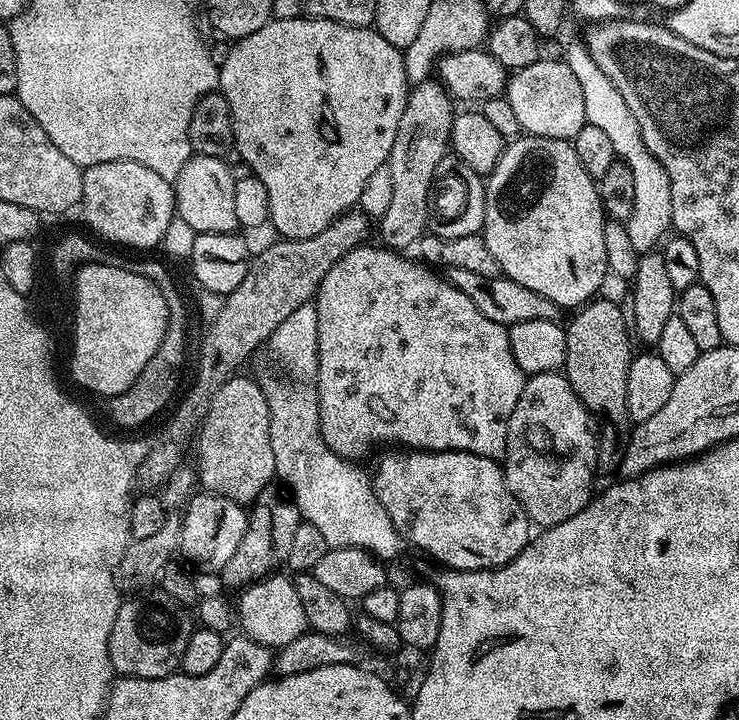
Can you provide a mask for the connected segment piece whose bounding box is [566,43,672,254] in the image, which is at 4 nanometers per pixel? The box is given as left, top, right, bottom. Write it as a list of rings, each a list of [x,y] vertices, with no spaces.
[[[583,43],[574,45],[569,50],[568,56],[566,55],[566,63],[574,73],[574,78],[578,78],[578,86],[582,86],[582,99],[586,101],[588,123],[600,127],[610,137],[610,143],[614,146],[617,157],[634,174],[634,208],[626,221],[630,242],[634,245],[634,250],[638,250],[641,254],[653,251],[669,235],[672,228],[670,178],[657,160],[651,158],[636,160],[638,133],[634,114],[630,114],[630,106],[622,102],[622,94],[618,94],[618,90],[598,68],[594,58],[590,58],[587,47]]]

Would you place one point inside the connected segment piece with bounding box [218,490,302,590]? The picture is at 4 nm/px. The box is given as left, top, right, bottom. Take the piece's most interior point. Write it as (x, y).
(271, 526)

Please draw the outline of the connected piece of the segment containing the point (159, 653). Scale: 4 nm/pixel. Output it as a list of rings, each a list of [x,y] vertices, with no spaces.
[[[155,590],[149,596],[140,596],[137,600],[125,599],[120,605],[118,614],[114,618],[114,626],[110,630],[110,642],[108,643],[108,653],[112,663],[113,673],[121,677],[133,676],[134,678],[162,678],[173,675],[180,668],[180,659],[186,650],[186,642],[190,642],[194,631],[194,620],[177,607],[177,600],[170,594],[162,590]]]

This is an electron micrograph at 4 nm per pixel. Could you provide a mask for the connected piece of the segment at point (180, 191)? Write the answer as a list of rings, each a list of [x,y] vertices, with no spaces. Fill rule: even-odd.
[[[193,155],[191,160],[182,166],[182,170],[176,175],[174,187],[176,187],[176,212],[179,219],[185,220],[188,225],[198,232],[236,232],[240,228],[238,217],[234,214],[234,186],[237,177],[232,176],[230,169],[224,165],[221,157]]]

